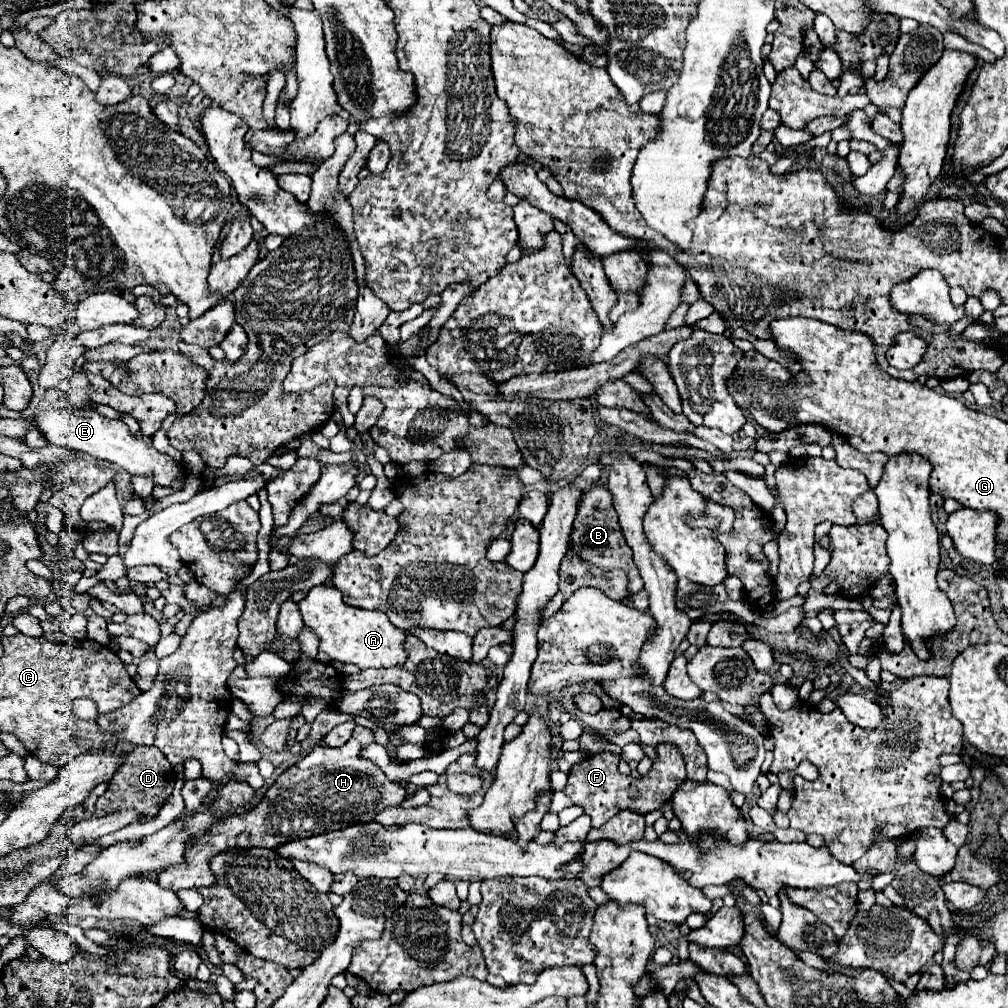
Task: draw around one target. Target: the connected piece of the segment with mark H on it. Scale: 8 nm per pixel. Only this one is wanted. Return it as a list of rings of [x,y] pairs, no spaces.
[[[356,725],[352,737],[342,747],[316,745],[312,753],[296,761],[268,787],[264,799],[252,811],[220,817],[220,825],[212,825],[212,829],[208,829],[208,837],[192,841],[194,845],[188,845],[184,865],[174,865],[160,871],[158,885],[174,891],[200,889],[214,883],[208,859],[222,853],[224,849],[250,845],[278,849],[288,841],[372,821],[374,815],[384,807],[398,807],[406,797],[406,789],[388,781],[374,763],[360,759],[358,755],[360,747],[368,745],[370,741],[372,731]]]

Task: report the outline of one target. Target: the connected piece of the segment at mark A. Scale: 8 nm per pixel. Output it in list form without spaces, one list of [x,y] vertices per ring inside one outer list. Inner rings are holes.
[[[316,585],[298,605],[304,625],[316,631],[316,635],[320,637],[320,651],[324,651],[330,659],[354,663],[360,669],[396,667],[406,661],[406,649],[404,649],[406,633],[402,629],[396,629],[384,613],[348,607],[342,601],[342,595],[336,587]]]

